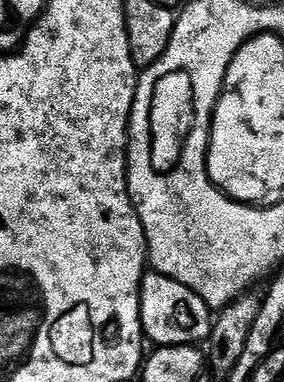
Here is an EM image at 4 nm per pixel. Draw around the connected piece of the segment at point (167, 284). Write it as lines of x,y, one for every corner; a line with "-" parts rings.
158,272
146,273
141,283
141,325
150,343
160,347
204,343
209,337
212,321
212,309
189,287

